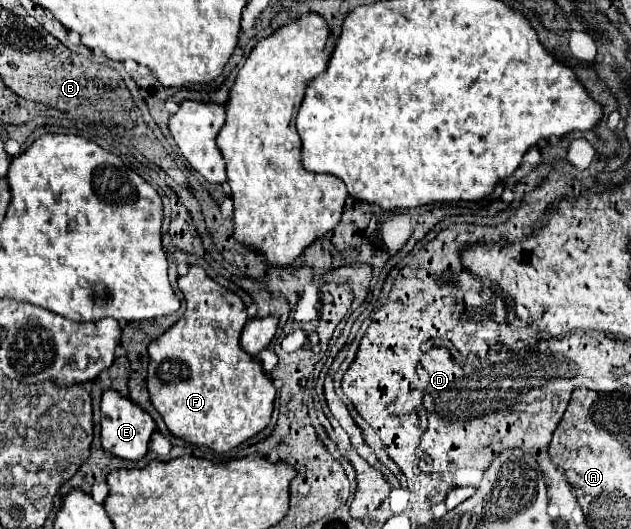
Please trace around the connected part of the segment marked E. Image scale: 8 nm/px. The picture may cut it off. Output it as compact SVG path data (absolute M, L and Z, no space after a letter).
M115 390L103 392L101 400L101 444L105 452L111 452L123 460L141 460L149 450L149 438L155 432L155 420L135 402L121 396Z

